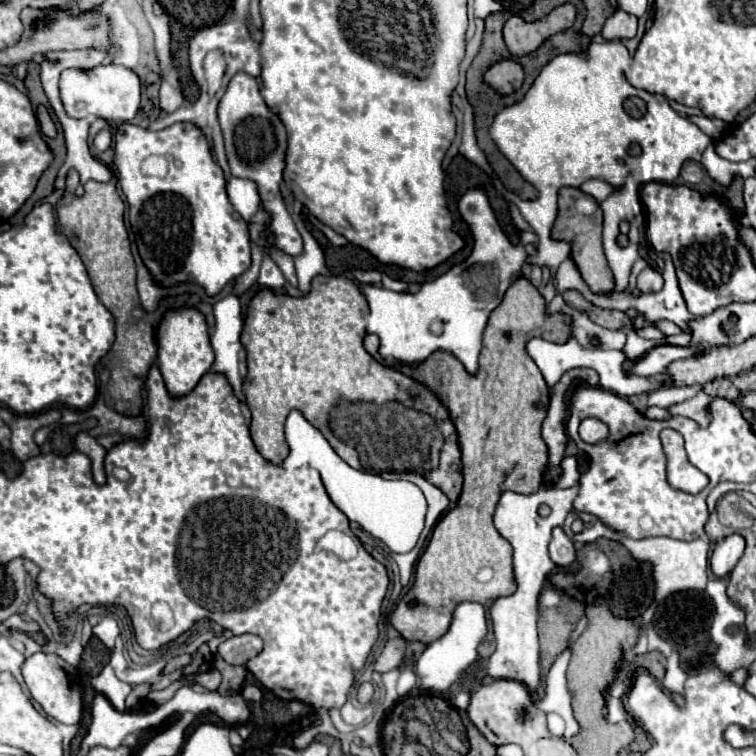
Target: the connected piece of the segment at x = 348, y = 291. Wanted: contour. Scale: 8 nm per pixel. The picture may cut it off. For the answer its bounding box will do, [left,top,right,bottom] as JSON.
[241,275,463,507]

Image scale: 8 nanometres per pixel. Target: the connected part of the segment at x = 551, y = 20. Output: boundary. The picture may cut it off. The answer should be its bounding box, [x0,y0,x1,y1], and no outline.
[503,7,559,57]

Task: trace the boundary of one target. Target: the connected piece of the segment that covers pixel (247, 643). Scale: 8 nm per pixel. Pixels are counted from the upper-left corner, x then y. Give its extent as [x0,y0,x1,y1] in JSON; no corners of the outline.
[217,635,263,665]

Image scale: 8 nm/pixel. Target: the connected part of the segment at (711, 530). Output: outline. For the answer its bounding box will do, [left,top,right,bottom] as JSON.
[705,513,735,541]

